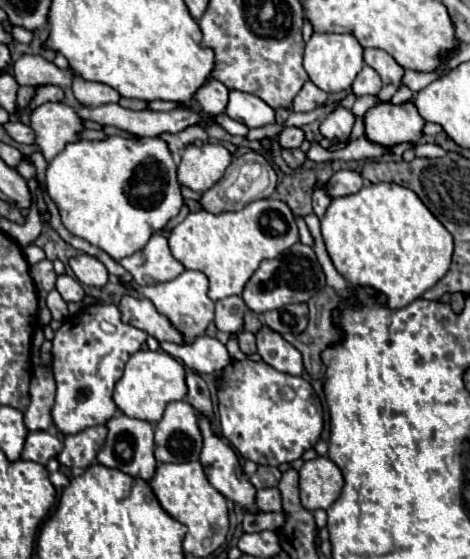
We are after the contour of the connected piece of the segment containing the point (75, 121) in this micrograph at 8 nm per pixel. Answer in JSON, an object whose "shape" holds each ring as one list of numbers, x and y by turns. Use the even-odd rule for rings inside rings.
{"shape":[[46,102,30,110,30,128,34,130,36,146,46,160,54,158,70,138,80,138,80,118,74,108,64,102]]}

